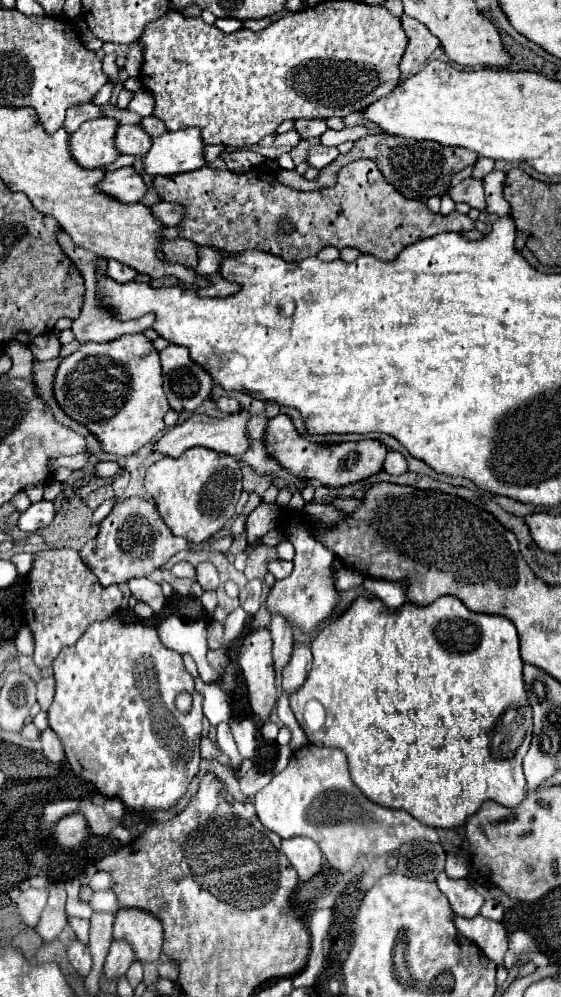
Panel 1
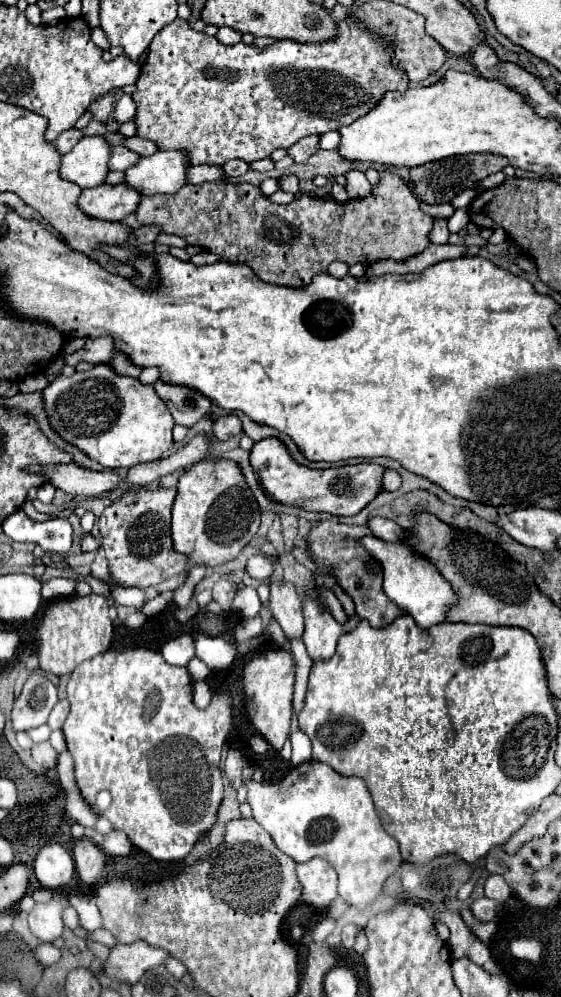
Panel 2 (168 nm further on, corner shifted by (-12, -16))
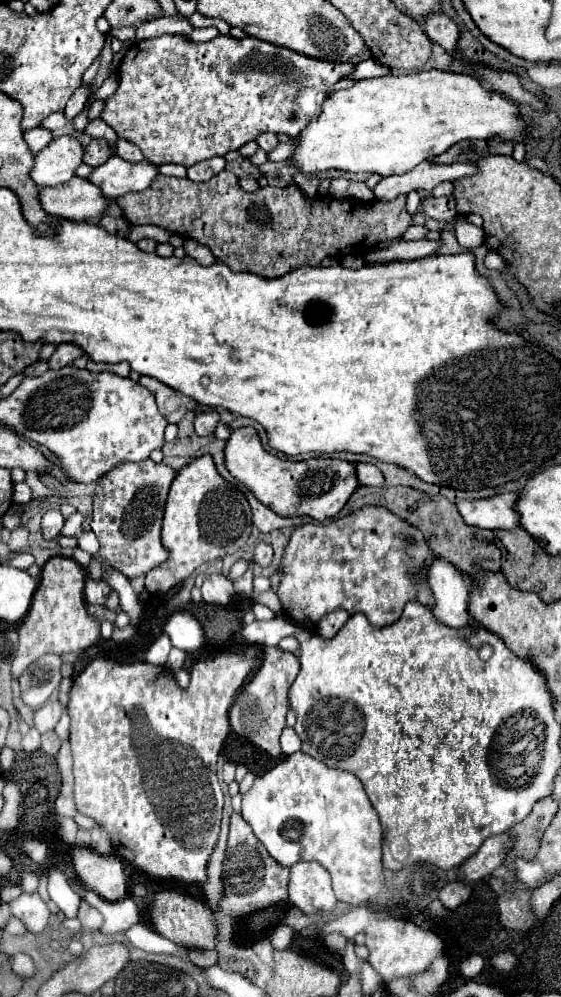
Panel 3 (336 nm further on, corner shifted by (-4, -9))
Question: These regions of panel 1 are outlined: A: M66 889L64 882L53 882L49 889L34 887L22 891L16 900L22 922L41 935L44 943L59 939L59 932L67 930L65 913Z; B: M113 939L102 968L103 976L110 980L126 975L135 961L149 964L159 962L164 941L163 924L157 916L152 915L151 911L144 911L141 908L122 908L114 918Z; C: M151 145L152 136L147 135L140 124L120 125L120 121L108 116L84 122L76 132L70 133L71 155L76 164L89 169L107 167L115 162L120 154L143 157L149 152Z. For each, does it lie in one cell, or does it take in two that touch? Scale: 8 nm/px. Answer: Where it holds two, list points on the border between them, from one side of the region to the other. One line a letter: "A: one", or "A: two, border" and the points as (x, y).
A: two, border (48, 889), (47, 900), (36, 926)
B: two, border (114, 939), (124, 939), (133, 949), (136, 960)
C: two, border (120, 125), (115, 132), (114, 138), (115, 146), (120, 153)

